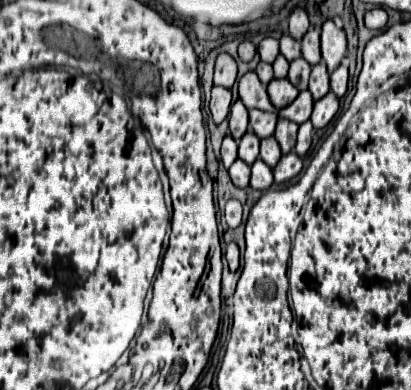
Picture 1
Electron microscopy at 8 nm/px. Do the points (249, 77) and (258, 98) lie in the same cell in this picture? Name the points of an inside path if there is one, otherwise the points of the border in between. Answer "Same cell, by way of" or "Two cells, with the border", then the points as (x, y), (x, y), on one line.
Same cell, by way of (258, 88)

